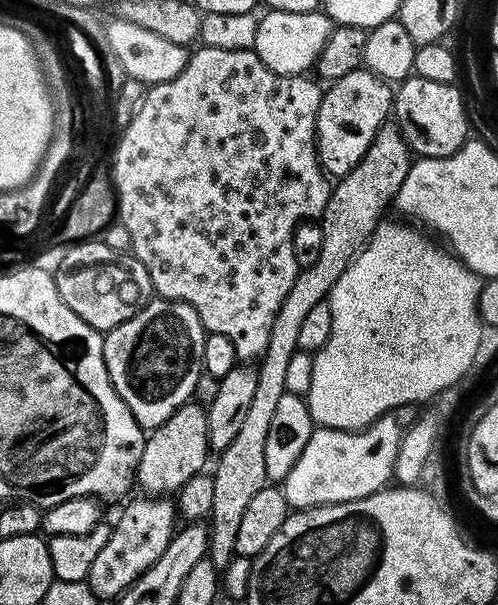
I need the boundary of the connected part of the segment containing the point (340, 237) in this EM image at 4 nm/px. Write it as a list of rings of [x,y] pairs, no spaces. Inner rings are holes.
[[[386,125],[379,129],[379,133],[375,133],[375,139],[371,141],[367,153],[363,153],[359,165],[355,165],[351,173],[341,175],[332,184],[329,200],[319,220],[323,237],[319,257],[311,266],[298,270],[295,285],[291,285],[287,297],[283,297],[283,305],[279,305],[279,313],[275,313],[275,321],[271,321],[271,341],[267,341],[267,349],[261,354],[255,367],[257,380],[251,409],[247,412],[235,441],[231,441],[231,445],[227,445],[227,449],[223,449],[216,456],[217,468],[212,468],[211,471],[215,483],[215,497],[207,516],[207,558],[218,569],[225,569],[225,566],[235,559],[235,536],[239,530],[239,520],[255,493],[267,486],[267,432],[279,397],[287,393],[287,369],[291,365],[291,357],[295,357],[297,352],[302,322],[313,306],[328,300],[335,281],[343,277],[347,265],[373,236],[377,224],[382,222],[384,215],[381,214],[388,207],[390,210],[391,204],[396,200],[399,185],[403,185],[409,172],[410,162],[411,152],[403,141],[400,129],[396,125]]]

